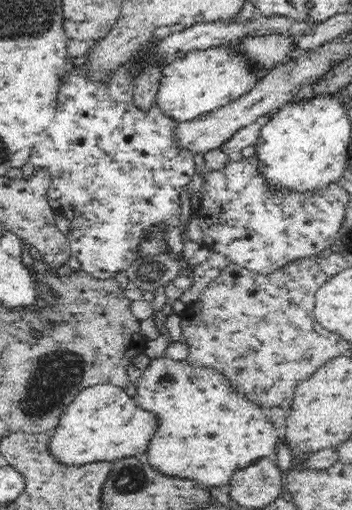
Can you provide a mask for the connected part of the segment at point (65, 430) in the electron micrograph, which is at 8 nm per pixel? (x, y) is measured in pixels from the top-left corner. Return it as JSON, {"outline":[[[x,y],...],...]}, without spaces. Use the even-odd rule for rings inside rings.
{"outline":[[[113,384],[88,386],[78,393],[68,410],[62,414],[60,424],[52,431],[52,453],[66,463],[83,463],[93,460],[115,461],[127,456],[144,456],[152,442],[152,436],[158,432],[160,418],[155,412],[142,407],[135,397],[126,393],[122,387]]]}

